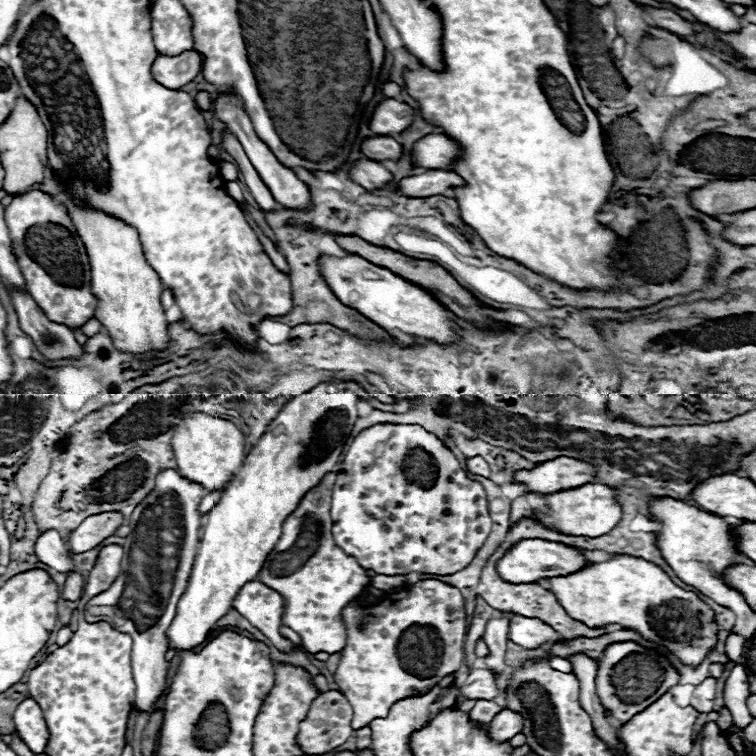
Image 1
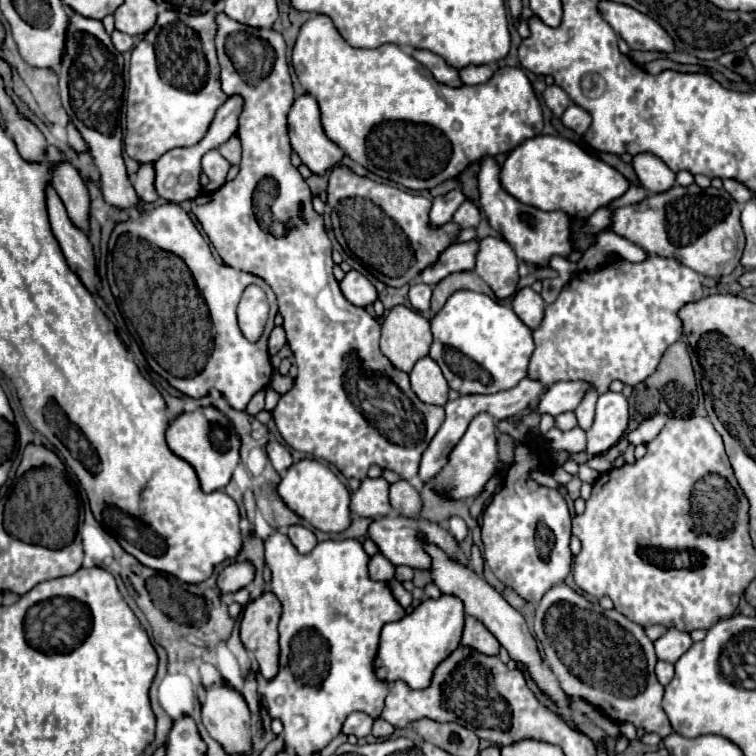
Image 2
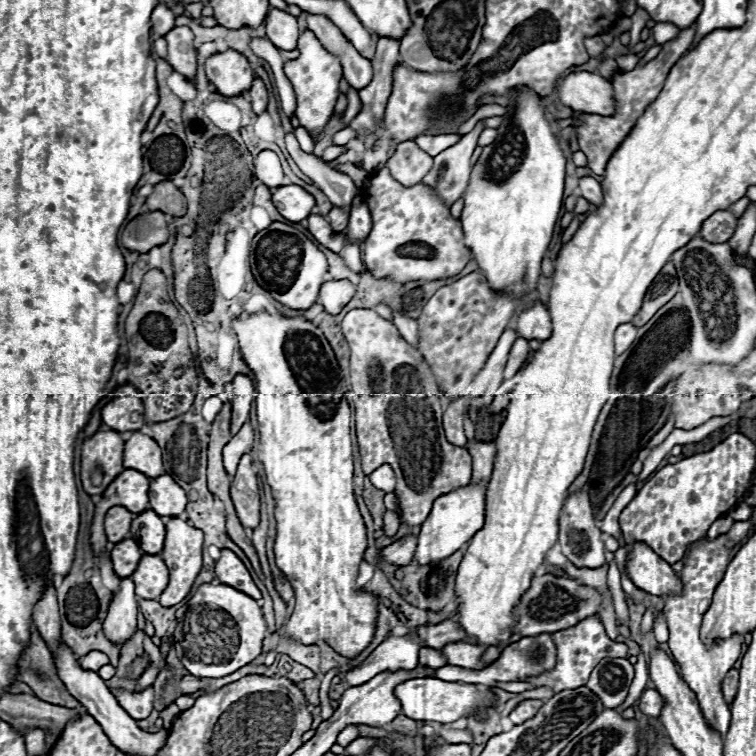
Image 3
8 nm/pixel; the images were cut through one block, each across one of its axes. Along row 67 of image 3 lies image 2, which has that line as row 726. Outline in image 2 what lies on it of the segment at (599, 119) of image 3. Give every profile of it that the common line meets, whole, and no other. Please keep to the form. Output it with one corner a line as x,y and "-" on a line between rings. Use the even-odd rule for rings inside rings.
560,582
538,602
534,632
546,652
550,670
568,696
584,698
614,722
632,722
636,728
656,732
662,738
672,734
672,724
660,706
664,686
654,672
658,662
654,644
640,624
616,610
602,610
600,604
588,602

